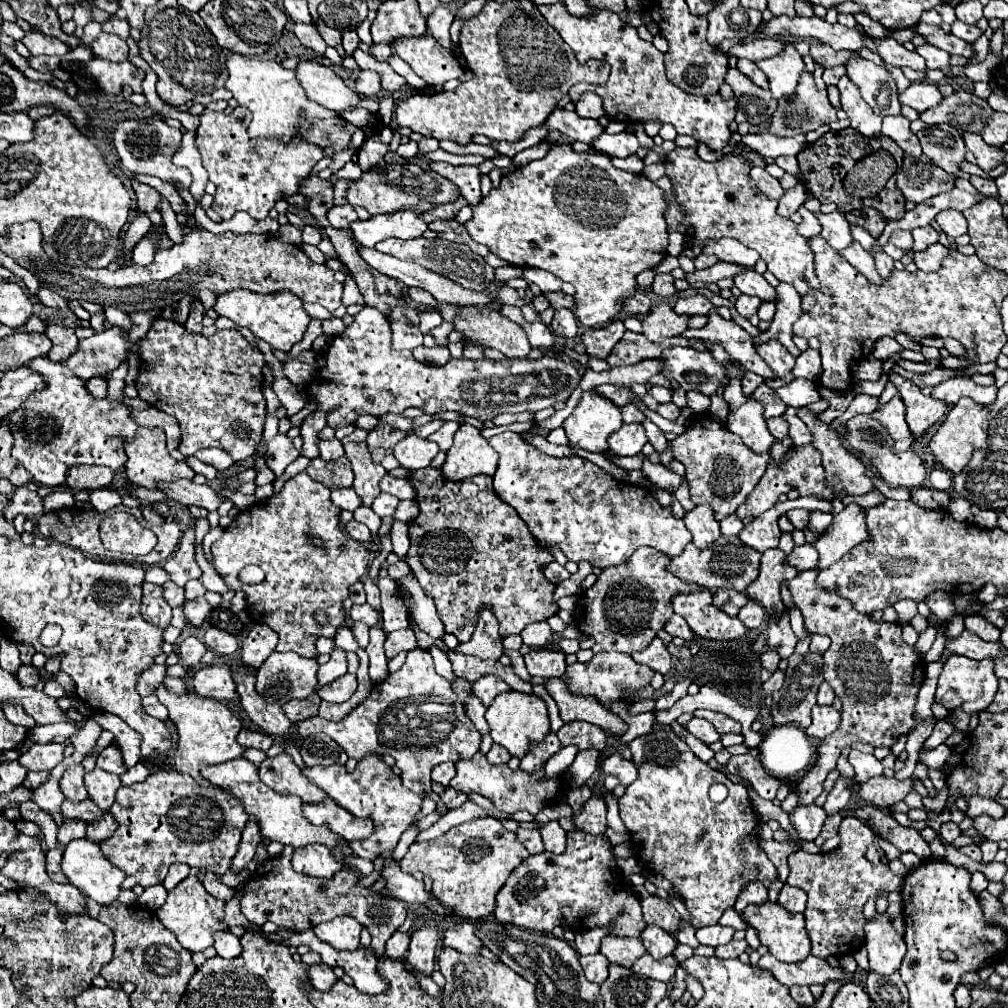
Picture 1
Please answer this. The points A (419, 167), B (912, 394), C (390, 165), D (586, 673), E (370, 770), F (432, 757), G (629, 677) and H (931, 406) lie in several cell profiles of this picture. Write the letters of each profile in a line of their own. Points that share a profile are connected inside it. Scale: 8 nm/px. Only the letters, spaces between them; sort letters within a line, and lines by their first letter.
A C
B H
D G
E
F

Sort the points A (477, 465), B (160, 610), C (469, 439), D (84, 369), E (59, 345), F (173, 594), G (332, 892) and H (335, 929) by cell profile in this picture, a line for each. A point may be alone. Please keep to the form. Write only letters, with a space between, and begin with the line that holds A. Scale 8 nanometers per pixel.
A C
B
D
E
F
G
H

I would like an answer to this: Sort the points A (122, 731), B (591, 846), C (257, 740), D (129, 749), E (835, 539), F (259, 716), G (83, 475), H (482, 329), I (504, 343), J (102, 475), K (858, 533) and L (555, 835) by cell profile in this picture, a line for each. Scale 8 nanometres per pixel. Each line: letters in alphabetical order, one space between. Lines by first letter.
A D
B
C
E K
F
G J
H I
L

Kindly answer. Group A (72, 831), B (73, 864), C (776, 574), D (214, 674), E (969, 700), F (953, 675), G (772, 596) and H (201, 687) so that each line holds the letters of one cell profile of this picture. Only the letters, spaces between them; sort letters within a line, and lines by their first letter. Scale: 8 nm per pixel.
A
B
C G
D H
E F

